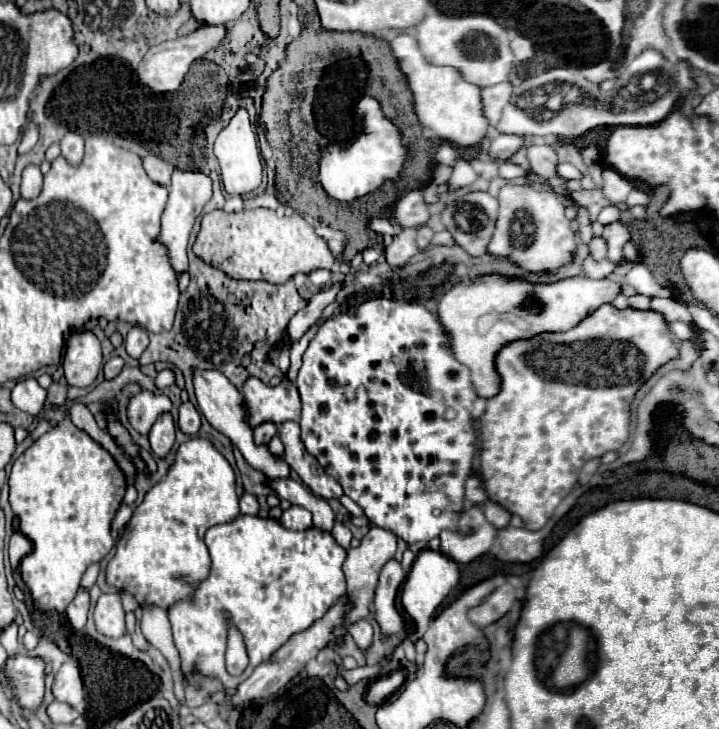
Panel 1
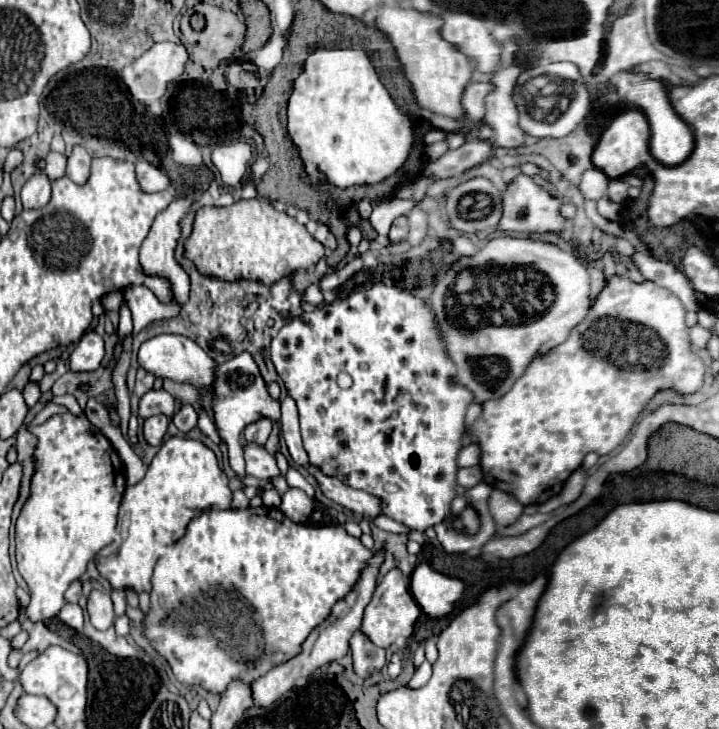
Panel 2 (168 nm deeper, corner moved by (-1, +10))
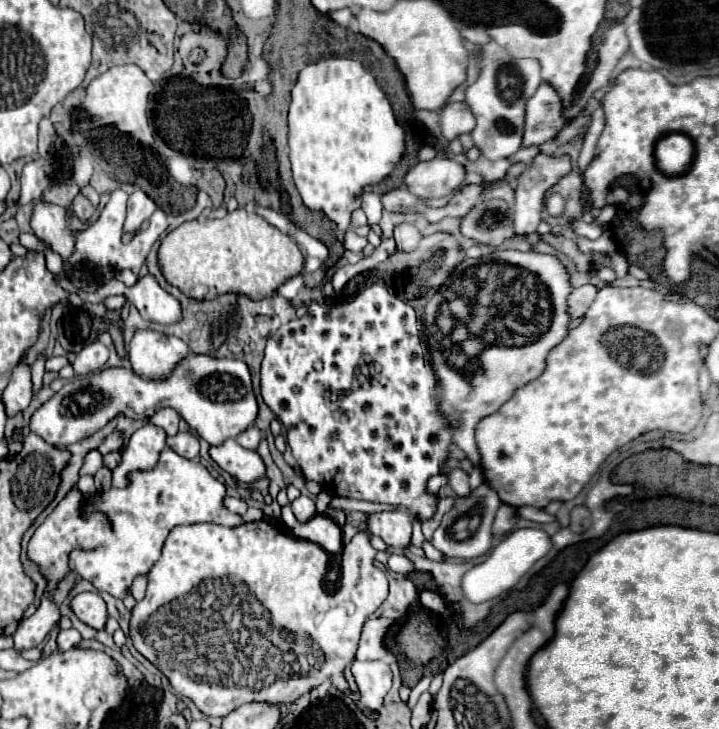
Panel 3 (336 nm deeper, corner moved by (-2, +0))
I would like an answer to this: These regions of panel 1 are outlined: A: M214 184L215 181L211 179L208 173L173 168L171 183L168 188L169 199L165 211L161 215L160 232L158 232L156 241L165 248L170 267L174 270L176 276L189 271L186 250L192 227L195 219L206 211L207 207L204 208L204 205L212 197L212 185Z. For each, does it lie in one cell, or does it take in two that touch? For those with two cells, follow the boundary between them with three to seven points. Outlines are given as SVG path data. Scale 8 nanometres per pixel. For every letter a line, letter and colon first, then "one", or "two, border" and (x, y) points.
A: one

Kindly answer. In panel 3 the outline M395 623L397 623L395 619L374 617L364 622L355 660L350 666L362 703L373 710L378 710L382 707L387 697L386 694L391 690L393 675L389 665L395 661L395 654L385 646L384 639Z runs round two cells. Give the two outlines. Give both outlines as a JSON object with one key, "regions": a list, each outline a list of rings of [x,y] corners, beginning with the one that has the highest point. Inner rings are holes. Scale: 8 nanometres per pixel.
{"regions":[[[[374,617],[364,622],[355,660],[377,660],[387,662],[389,665],[395,661],[395,654],[384,643],[387,632],[395,623],[397,623],[395,619]]],[[[353,660],[350,667],[362,703],[370,709],[380,709],[392,686],[393,675],[389,664],[377,660]]]]}

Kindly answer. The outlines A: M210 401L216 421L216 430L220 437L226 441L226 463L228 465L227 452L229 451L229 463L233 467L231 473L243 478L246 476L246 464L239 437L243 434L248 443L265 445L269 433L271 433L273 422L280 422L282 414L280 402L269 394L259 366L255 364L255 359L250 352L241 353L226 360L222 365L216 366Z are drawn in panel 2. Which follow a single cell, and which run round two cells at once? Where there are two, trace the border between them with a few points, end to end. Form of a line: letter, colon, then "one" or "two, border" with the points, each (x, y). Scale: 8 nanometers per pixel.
A: two, border (273, 421), (268, 417), (258, 418), (251, 422), (242, 433)

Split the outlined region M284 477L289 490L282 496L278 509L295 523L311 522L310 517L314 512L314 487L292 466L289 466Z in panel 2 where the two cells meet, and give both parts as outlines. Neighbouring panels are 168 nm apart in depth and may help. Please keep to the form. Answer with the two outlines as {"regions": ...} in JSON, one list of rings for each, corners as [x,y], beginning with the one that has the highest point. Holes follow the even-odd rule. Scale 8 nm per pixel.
{"regions":[[[[292,466],[288,468],[287,474],[284,476],[287,479],[289,488],[297,488],[305,491],[309,497],[314,498],[314,487],[311,486],[296,468]]],[[[289,488],[282,496],[282,503],[278,508],[284,515],[295,523],[311,522],[310,517],[314,512],[314,498],[309,497],[305,491]]]]}

